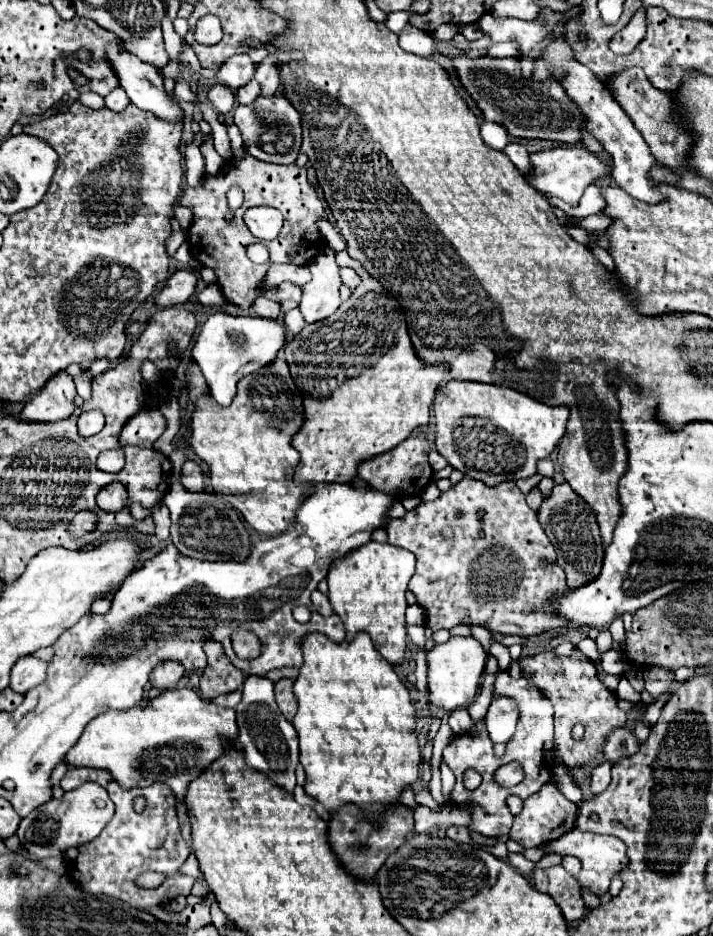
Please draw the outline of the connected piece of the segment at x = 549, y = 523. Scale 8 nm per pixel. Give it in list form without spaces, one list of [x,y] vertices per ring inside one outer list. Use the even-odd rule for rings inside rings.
[[[567,483],[555,485],[553,495],[541,503],[539,523],[557,551],[557,565],[561,565],[563,571],[567,573],[569,589],[579,589],[581,585],[593,581],[597,573],[601,573],[605,547],[599,535],[595,511]]]

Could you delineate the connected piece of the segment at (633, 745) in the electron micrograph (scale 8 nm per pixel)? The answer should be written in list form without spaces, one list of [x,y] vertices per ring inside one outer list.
[[[615,729],[603,745],[603,759],[613,767],[617,765],[617,761],[621,761],[621,757],[631,757],[639,749],[639,745],[641,741],[635,737],[631,729]]]

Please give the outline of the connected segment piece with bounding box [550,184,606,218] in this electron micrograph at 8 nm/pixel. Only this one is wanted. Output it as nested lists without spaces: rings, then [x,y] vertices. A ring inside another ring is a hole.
[[[594,184],[590,185],[585,190],[576,207],[567,205],[567,203],[557,197],[552,197],[550,204],[560,208],[574,218],[584,218],[593,215],[602,211],[606,206],[605,200],[601,195],[600,188]]]

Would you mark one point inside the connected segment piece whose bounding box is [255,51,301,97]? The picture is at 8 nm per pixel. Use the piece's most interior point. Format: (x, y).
(267, 74)

